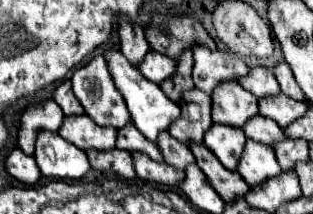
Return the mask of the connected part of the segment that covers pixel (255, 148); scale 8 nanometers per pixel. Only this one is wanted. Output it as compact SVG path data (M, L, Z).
M247 139L237 171L247 181L247 185L253 187L253 185L261 185L269 177L277 177L281 173L281 167L277 165L273 147Z

